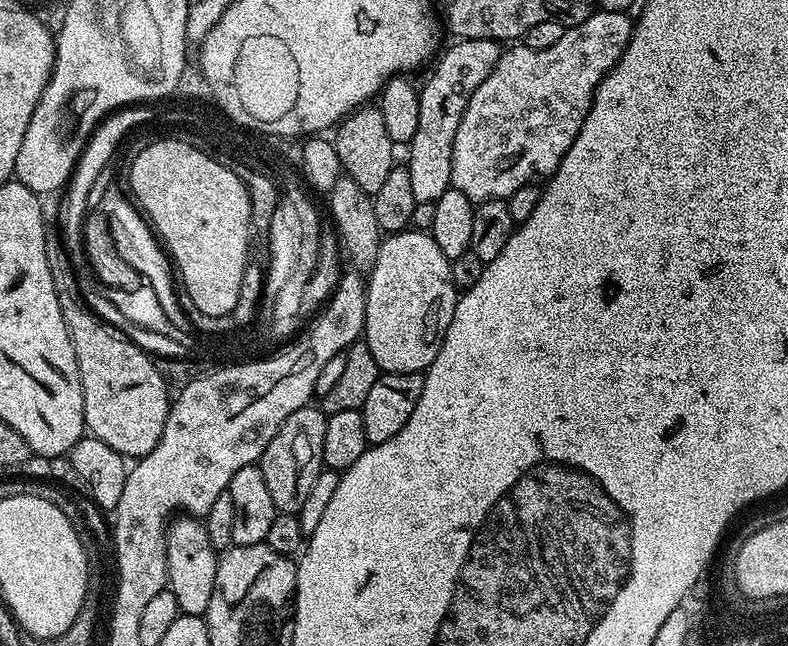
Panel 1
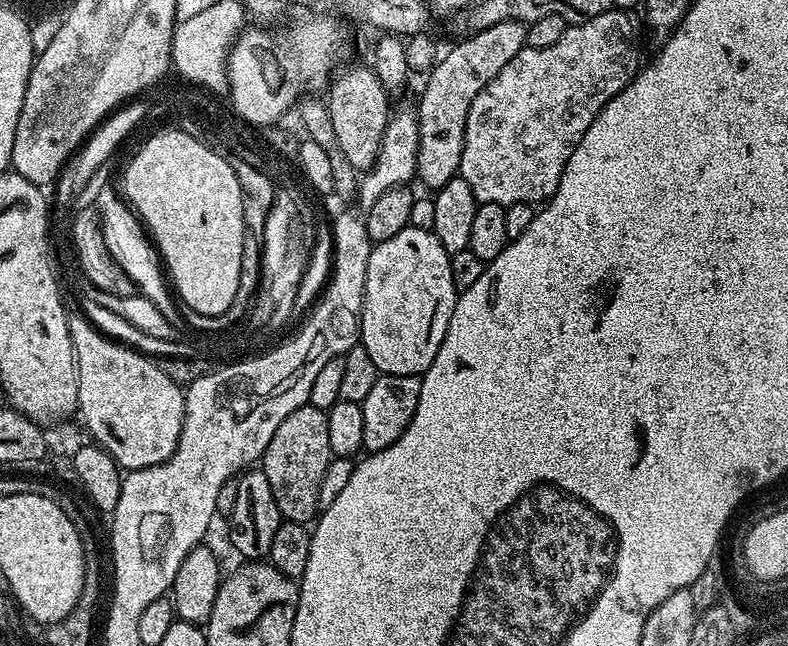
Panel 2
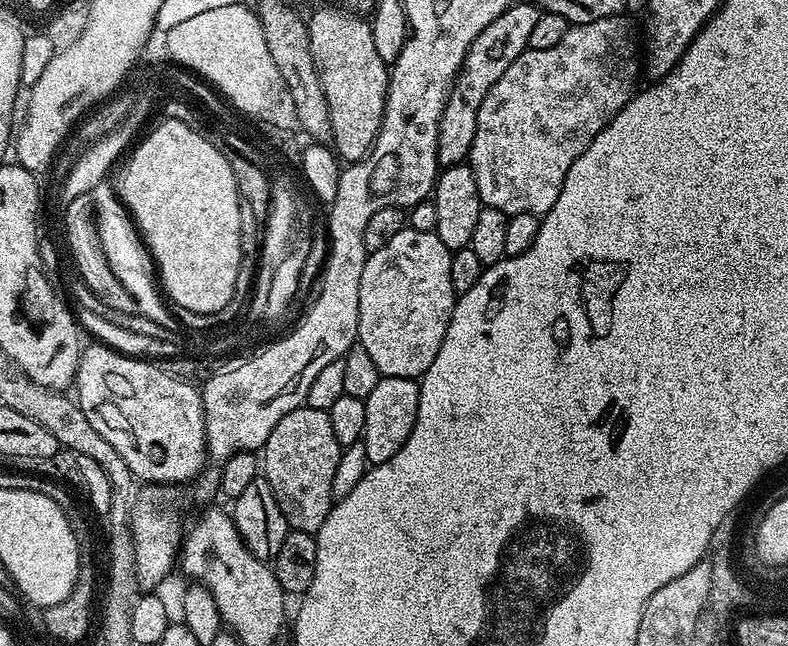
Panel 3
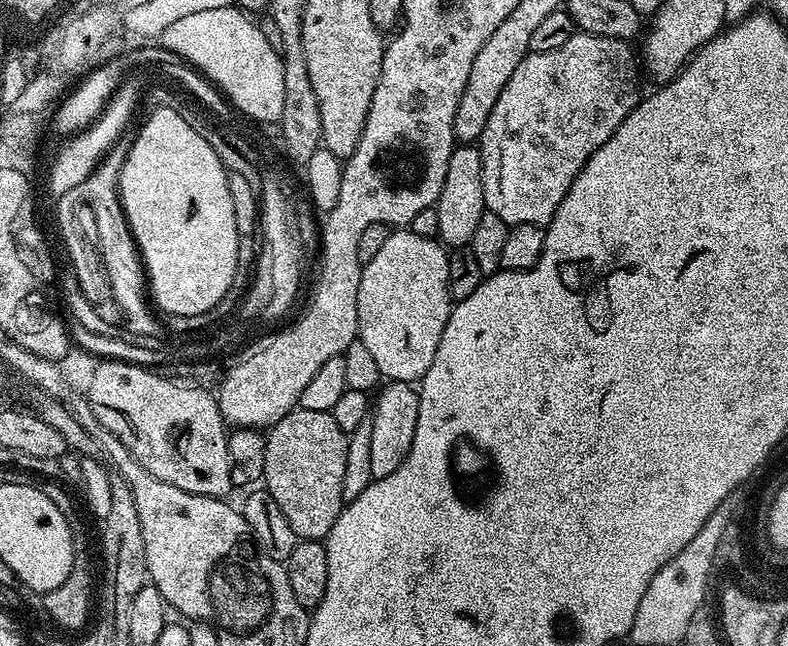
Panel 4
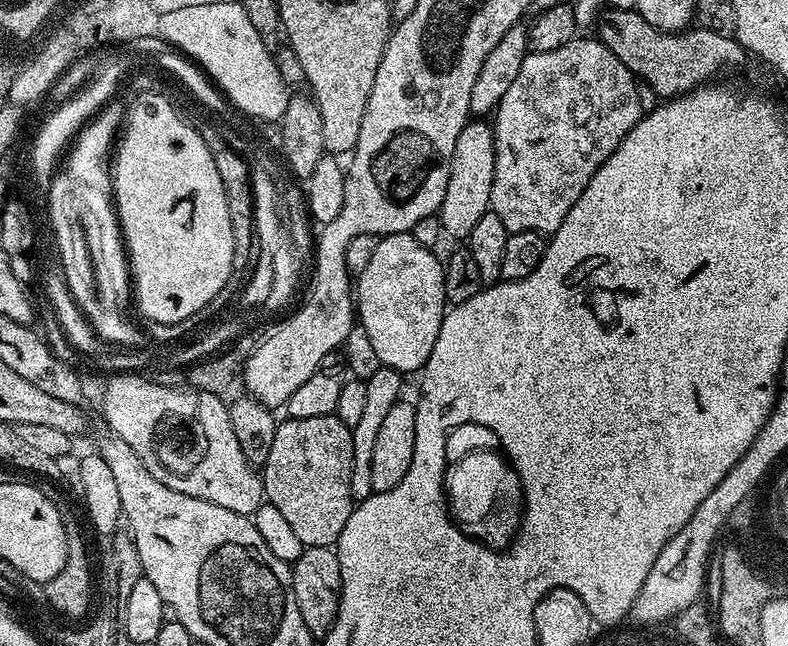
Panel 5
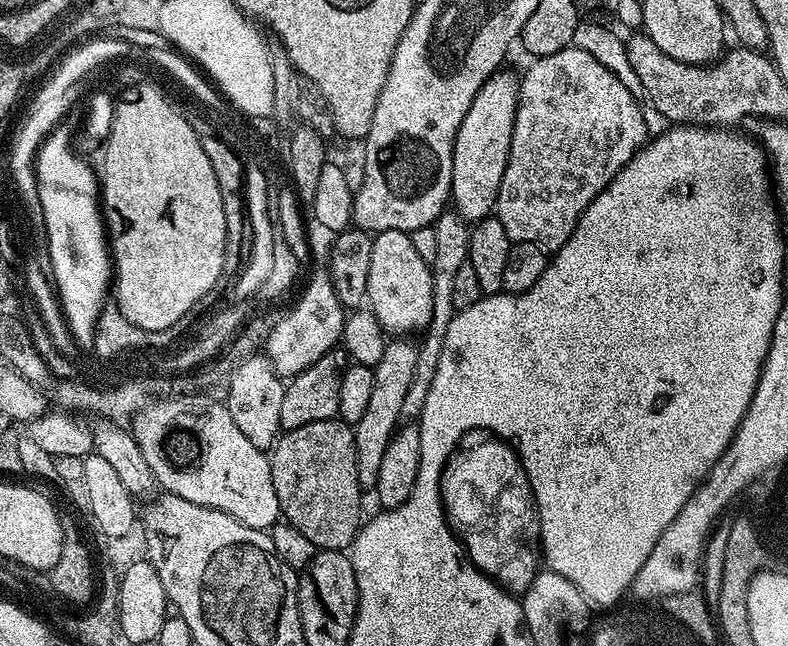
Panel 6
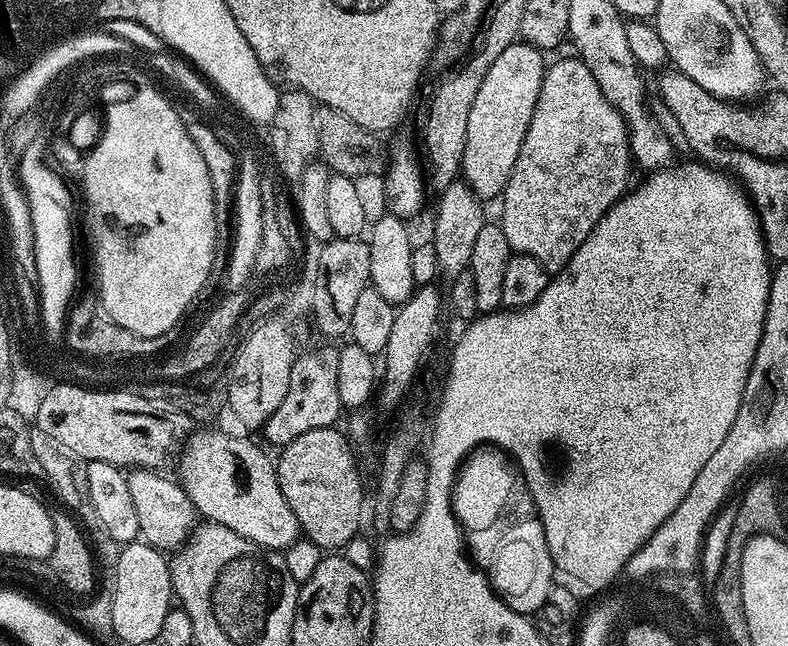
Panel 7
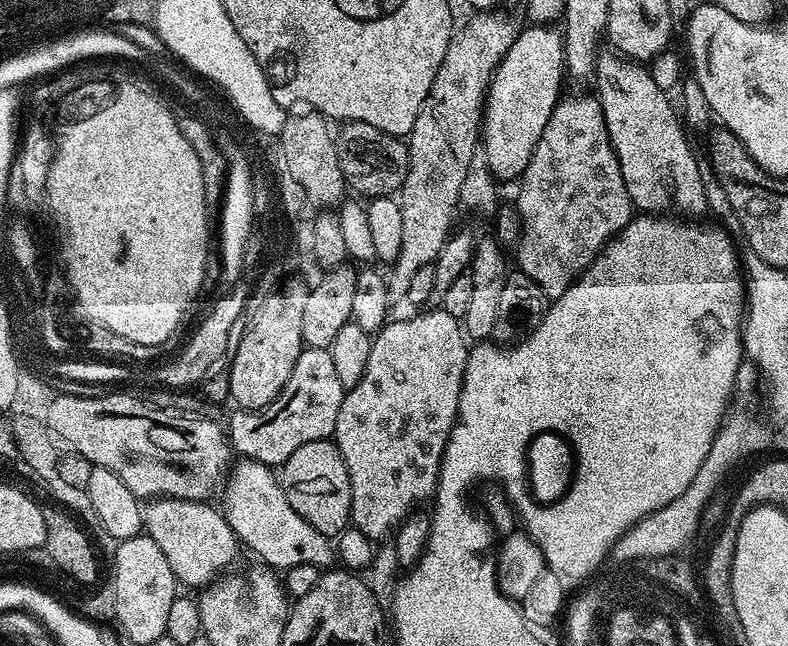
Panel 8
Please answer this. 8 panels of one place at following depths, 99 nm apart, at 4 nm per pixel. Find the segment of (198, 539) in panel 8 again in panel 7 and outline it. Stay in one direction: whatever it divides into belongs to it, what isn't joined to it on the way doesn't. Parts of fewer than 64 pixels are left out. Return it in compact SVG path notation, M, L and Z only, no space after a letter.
M150 468L131 469L127 473L130 498L134 502L134 510L138 513L138 526L143 543L161 550L179 550L197 527L198 513L184 487L173 477L171 480L170 477L163 476L164 474L163 471Z

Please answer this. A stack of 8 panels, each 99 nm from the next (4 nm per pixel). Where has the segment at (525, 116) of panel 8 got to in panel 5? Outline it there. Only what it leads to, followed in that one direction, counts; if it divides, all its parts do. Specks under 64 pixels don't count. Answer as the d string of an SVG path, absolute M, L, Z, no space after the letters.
M480 118L469 119L468 125L454 142L454 154L450 158L450 182L446 182L446 198L442 198L439 210L440 226L454 239L463 241L474 230L474 225L492 207L490 186L494 186L494 134L491 123Z

